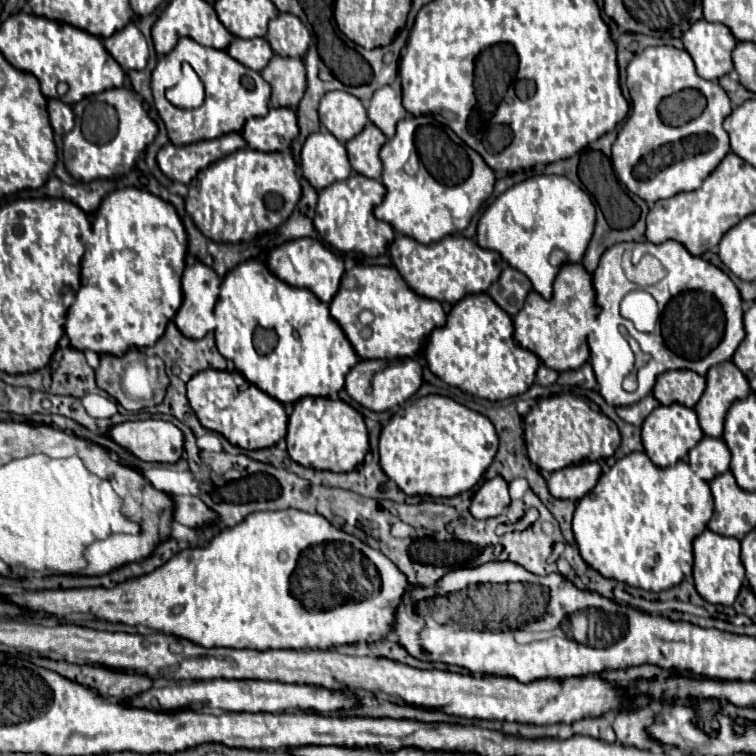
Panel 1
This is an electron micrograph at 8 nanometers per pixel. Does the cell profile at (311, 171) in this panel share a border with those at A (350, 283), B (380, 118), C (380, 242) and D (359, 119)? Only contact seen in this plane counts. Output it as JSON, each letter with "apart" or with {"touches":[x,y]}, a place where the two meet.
{"A":"apart","B":"apart","C":{"touches":[335,182]},"D":{"touches":[333,135]}}

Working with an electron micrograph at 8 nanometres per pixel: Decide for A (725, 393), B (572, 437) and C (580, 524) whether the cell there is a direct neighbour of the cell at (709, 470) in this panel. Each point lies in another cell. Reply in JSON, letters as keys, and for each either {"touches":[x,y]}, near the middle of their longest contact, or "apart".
{"A":{"touches":[713,436]},"B":"apart","C":{"touches":[695,471]}}

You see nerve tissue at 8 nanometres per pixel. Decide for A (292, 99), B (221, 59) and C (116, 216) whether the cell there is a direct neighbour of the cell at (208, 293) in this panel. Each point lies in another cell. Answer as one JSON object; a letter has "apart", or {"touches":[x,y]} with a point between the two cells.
{"A":"apart","B":"apart","C":{"touches":[181,291]}}

